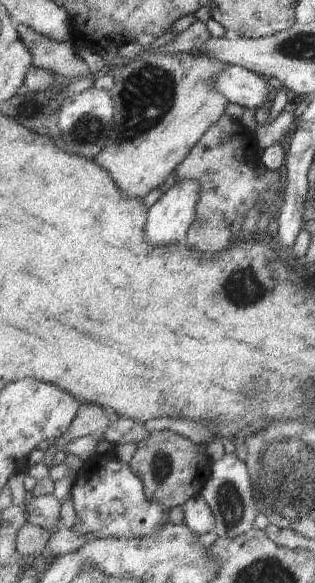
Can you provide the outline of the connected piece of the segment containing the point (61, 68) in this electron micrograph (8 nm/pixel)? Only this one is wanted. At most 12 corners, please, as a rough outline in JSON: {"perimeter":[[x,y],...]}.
{"perimeter":[[25,24],[16,31],[33,66],[59,79],[93,77],[71,42],[53,41]]}

